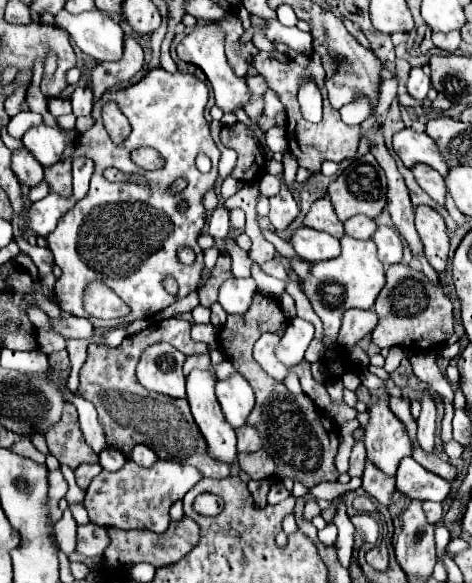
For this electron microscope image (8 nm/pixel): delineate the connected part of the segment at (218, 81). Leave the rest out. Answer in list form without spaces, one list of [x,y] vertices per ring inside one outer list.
[[[211,22],[206,26],[196,27],[193,32],[189,32],[178,44],[176,52],[182,61],[201,68],[203,74],[207,76],[207,80],[211,80],[211,88],[215,92],[215,104],[223,112],[235,112],[237,108],[243,108],[245,102],[251,98],[251,90],[249,90],[245,78],[235,76],[233,70],[229,68],[223,44],[225,44],[225,32],[223,32],[223,28],[221,28],[219,23]]]

